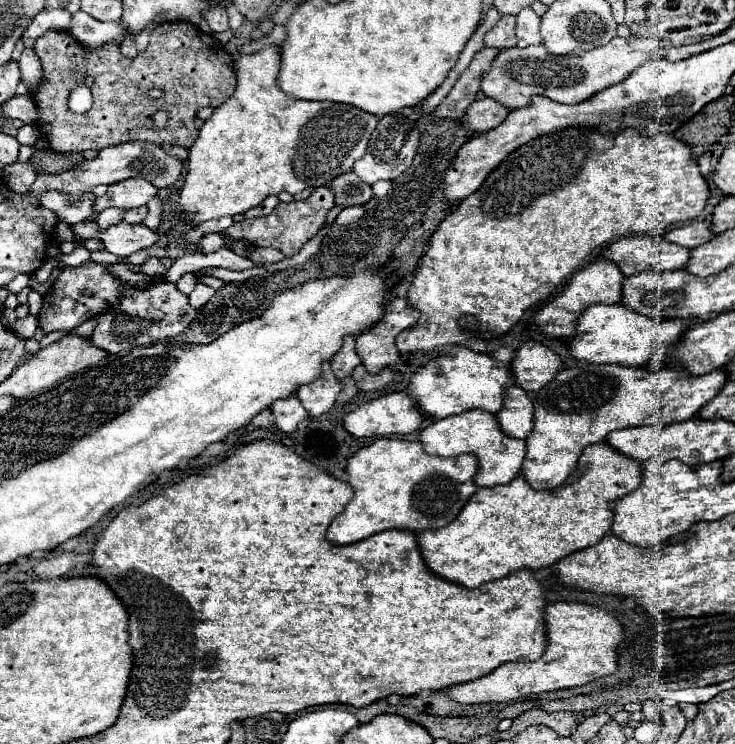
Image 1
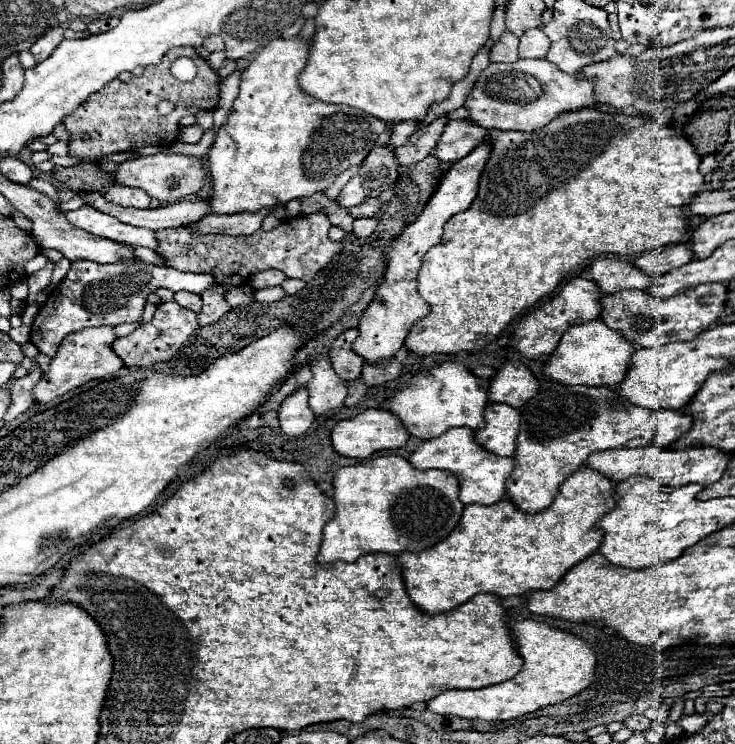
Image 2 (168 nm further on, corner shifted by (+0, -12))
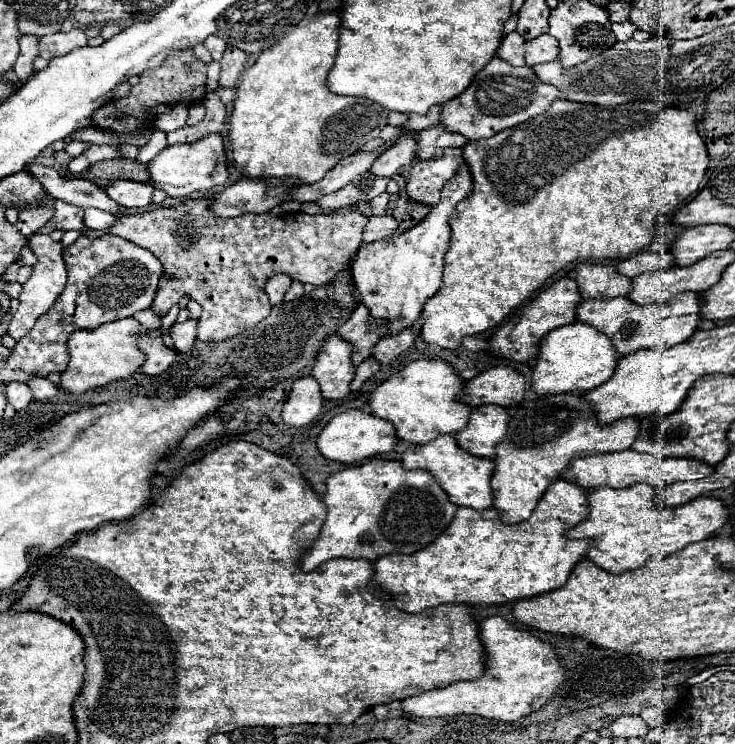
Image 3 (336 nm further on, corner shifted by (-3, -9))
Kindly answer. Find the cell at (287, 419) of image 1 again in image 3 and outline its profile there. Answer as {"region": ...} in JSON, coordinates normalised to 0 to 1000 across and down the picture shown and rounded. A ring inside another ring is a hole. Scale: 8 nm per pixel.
{"region":[[[427,507],[403,509],[397,526],[386,542],[384,563],[392,574],[414,574],[419,571],[438,550],[435,520]]]}

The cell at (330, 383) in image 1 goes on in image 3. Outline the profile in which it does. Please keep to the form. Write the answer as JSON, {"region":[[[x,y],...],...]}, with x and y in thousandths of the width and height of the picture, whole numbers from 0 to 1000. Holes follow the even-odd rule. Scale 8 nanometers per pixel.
{"region":[[[452,450],[435,469],[424,493],[424,507],[435,515],[441,536],[457,539],[476,528],[476,512],[482,509],[482,491],[476,485],[479,466],[460,450]]]}

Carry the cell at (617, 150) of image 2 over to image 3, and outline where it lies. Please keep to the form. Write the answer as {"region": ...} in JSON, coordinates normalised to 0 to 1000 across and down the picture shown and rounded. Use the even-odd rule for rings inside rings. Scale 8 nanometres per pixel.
{"region":[[[762,133],[751,138],[751,147],[746,152],[727,157],[707,171],[686,173],[675,179],[672,184],[664,187],[648,187],[637,190],[631,198],[631,216],[639,224],[642,241],[645,241],[645,257],[639,265],[626,270],[620,284],[612,292],[612,305],[615,305],[615,321],[612,321],[612,335],[604,345],[604,380],[599,394],[588,399],[574,415],[574,431],[571,431],[571,450],[580,461],[596,464],[604,469],[620,469],[626,464],[629,453],[634,450],[648,450],[664,442],[672,442],[683,434],[683,429],[710,410],[716,402],[721,402],[740,380],[746,372],[751,372],[756,364],[770,359],[773,353],[781,351],[816,351],[816,348],[852,348],[857,343],[871,340],[879,335],[893,313],[895,292],[906,286],[917,286],[925,276],[931,276],[939,265],[947,262],[963,224],[963,206],[961,206],[961,192],[952,184],[947,165],[944,165],[944,152],[931,149],[931,147],[917,147],[917,144],[895,144],[893,138],[882,136],[863,136],[841,144],[816,144],[816,141],[803,141],[803,138],[781,138]]]}

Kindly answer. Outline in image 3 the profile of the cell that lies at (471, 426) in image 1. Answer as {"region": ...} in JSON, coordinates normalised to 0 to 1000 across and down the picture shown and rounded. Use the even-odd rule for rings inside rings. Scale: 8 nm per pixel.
{"region":[[[615,582],[599,585],[580,598],[566,598],[566,601],[561,598],[550,609],[547,622],[552,630],[582,630],[593,641],[599,655],[604,655],[612,673],[620,676],[623,681],[642,681],[642,684],[656,687],[656,684],[669,681],[669,676],[672,676],[672,663],[667,655],[667,644],[672,636],[672,620],[648,614],[648,612],[626,603],[626,598],[620,595],[620,587]]]}

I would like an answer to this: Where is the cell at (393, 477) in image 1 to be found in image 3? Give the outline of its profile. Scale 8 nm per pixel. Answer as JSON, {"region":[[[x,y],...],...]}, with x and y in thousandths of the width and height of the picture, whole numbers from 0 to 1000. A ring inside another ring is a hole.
{"region":[[[503,617],[493,625],[476,625],[444,644],[444,663],[438,665],[446,695],[438,706],[433,727],[424,733],[424,741],[411,749],[411,765],[424,767],[435,757],[454,749],[473,751],[501,751],[512,754],[531,743],[566,743],[585,733],[618,698],[620,679],[610,671],[607,660],[593,649],[590,638],[580,630],[552,633],[550,625],[539,617]]]}

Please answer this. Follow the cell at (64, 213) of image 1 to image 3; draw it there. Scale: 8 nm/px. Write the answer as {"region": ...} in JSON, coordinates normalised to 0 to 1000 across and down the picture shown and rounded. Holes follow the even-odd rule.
{"region":[[[136,281],[114,284],[114,302],[120,308],[147,308],[155,302],[155,297],[158,297],[158,292],[152,292],[152,286],[141,286]]]}

